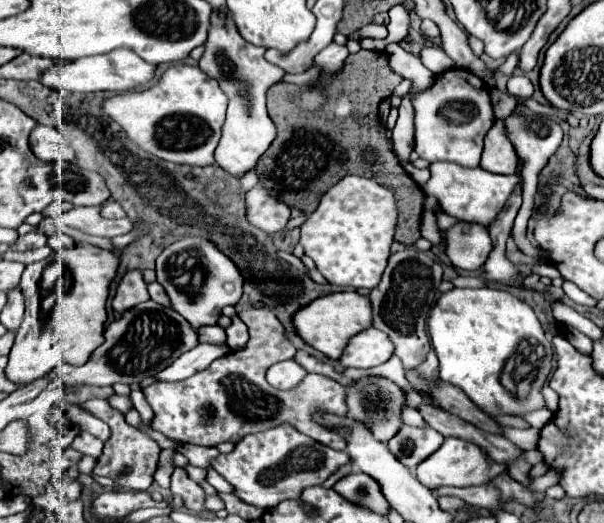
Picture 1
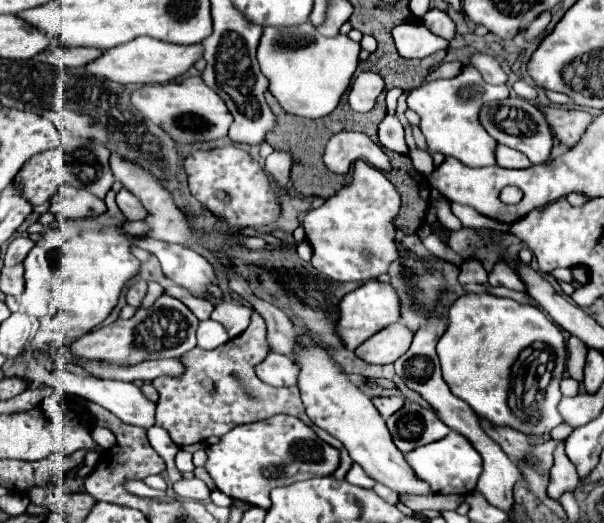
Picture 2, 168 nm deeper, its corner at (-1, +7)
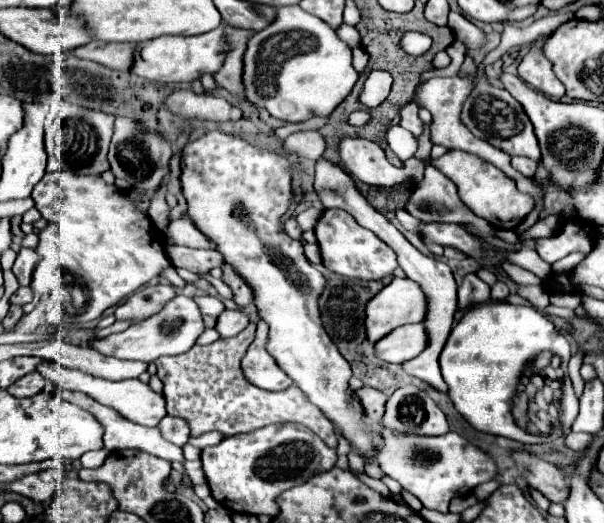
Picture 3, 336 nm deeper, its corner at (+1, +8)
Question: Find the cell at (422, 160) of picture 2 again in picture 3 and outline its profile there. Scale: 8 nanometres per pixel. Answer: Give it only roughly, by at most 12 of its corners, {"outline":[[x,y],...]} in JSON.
{"outline":[[412,103],[400,107],[400,127],[420,137],[424,125],[418,107]]}

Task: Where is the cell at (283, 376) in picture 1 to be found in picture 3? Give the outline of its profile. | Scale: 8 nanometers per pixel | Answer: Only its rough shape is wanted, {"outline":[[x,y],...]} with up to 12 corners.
{"outline":[[260,319],[256,339],[242,359],[250,383],[282,391],[292,379],[266,349],[268,325]]}

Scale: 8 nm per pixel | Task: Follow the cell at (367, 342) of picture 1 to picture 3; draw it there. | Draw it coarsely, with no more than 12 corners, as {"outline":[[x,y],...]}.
{"outline":[[422,323],[402,325],[374,343],[386,363],[414,359],[426,347]]}

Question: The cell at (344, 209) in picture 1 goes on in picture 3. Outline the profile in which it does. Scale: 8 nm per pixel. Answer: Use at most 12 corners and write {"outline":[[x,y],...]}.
{"outline":[[324,209],[314,233],[322,265],[380,279],[396,253],[344,209]]}

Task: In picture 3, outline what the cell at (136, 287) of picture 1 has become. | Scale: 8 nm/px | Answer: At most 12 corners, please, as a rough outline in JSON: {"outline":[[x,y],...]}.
{"outline":[[170,285],[132,293],[114,311],[116,319],[142,321],[176,295]]}

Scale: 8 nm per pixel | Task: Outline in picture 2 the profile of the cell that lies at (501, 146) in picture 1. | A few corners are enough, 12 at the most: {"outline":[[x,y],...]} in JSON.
{"outline":[[496,148],[500,168],[530,168],[532,162],[518,150]]}

